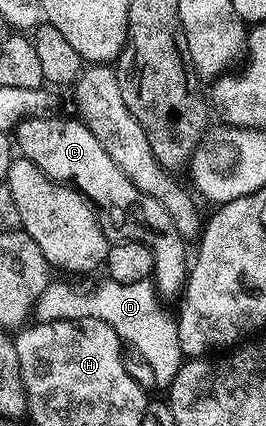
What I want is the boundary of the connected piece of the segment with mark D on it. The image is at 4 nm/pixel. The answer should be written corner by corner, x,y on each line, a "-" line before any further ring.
102,279
98,285
88,288
84,281
72,282
76,283
51,280
36,303
35,318
39,322
84,320
86,317
106,321
118,333
121,342
127,346
129,343
135,350
133,352
151,366
157,386
166,389
177,375
184,356
178,341
176,320
166,313
155,284
146,279
132,283

